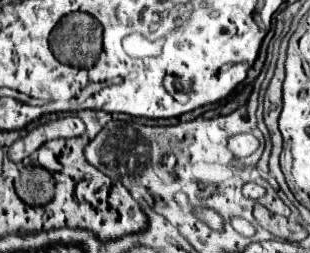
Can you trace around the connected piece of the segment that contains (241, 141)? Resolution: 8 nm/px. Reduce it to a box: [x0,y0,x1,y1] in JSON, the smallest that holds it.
[229,134,259,158]

